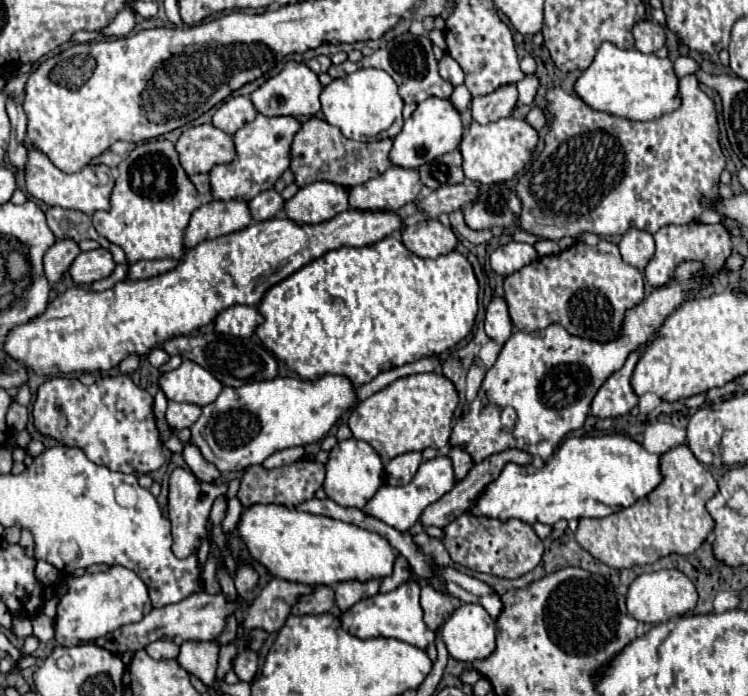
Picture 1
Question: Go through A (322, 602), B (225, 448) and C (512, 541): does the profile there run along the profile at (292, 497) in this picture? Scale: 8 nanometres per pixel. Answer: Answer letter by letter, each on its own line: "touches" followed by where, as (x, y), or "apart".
A: apart
B: touches (252, 464)
C: apart

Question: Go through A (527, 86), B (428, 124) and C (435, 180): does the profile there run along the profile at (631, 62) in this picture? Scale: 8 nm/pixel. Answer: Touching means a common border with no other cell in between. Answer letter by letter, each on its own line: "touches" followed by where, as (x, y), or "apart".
A: apart
B: apart
C: apart

